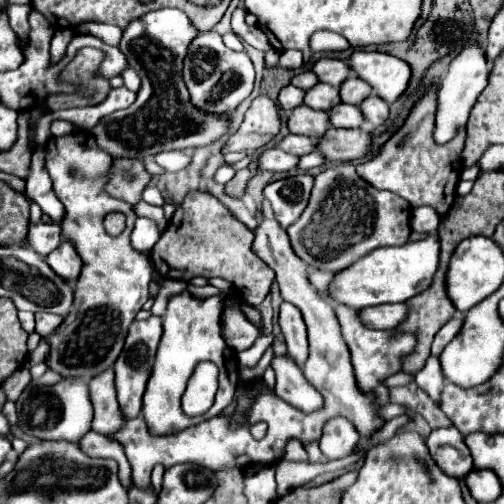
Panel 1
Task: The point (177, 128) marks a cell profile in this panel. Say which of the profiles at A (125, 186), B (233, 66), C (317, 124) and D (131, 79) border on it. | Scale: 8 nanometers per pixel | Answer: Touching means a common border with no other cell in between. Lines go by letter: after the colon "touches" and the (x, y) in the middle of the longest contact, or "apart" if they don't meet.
A: touches (127, 157)
B: touches (188, 89)
C: apart
D: touches (139, 77)

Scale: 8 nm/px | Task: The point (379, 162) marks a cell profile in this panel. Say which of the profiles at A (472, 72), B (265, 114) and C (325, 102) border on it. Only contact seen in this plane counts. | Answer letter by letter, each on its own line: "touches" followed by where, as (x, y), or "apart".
A: touches (434, 124)
B: apart
C: apart

